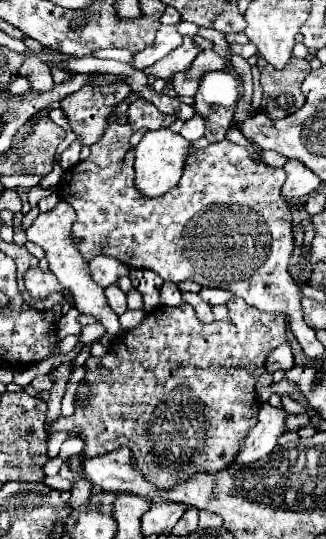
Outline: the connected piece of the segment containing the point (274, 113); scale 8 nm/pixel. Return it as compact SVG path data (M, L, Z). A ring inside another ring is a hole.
M258 57L260 69L260 85L264 89L260 111L270 119L282 119L304 107L304 95L300 85L304 77L310 73L310 63L306 59L292 57L288 65L278 71L272 65L266 65L262 57Z

